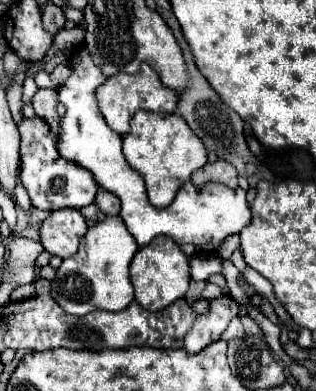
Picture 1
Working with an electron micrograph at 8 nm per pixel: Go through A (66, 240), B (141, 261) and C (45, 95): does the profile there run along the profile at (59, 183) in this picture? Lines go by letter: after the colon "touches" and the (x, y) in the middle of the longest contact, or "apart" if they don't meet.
A: touches (64, 208)
B: apart
C: touches (47, 124)

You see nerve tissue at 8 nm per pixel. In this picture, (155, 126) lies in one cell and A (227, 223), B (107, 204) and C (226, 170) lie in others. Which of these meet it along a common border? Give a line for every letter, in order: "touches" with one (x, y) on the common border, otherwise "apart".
A: touches (177, 193)
B: apart
C: touches (197, 170)

